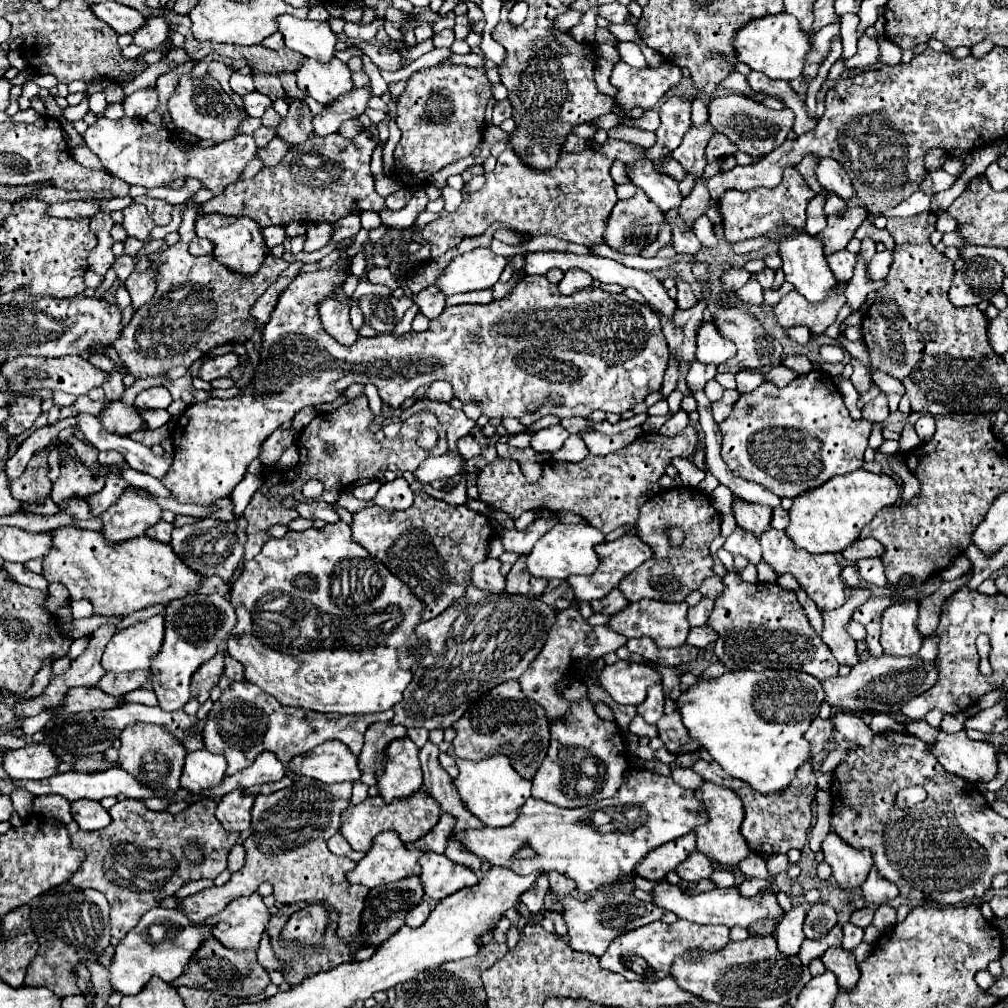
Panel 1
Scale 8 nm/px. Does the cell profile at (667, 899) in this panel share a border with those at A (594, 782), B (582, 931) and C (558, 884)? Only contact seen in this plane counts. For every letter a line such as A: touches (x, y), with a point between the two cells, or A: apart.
A: apart
B: touches (657, 906)
C: apart

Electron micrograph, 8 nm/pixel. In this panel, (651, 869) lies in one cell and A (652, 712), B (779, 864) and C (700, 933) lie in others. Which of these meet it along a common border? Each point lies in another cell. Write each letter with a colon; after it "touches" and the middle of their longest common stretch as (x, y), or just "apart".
A: apart
B: apart
C: apart

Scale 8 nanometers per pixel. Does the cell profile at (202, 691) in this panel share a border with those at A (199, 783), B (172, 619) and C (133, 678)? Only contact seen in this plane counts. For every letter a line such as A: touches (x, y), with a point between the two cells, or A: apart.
A: apart
B: touches (194, 673)
C: apart

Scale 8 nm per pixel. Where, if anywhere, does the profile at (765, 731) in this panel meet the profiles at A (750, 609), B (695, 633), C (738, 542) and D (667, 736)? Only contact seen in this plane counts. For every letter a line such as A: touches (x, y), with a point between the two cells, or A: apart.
A: touches (777, 670)
B: apart
C: apart
D: touches (686, 729)

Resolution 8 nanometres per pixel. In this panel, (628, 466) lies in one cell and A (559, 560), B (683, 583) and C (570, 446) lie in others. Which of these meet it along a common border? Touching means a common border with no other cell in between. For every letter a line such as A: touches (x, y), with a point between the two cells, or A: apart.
A: touches (596, 528)
B: touches (638, 515)
C: touches (569, 461)

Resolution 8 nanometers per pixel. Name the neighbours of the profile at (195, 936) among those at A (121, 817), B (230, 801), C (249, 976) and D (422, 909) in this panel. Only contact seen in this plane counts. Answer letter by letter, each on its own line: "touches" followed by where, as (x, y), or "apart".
A: touches (139, 921)
B: apart
C: touches (190, 958)
D: apart

